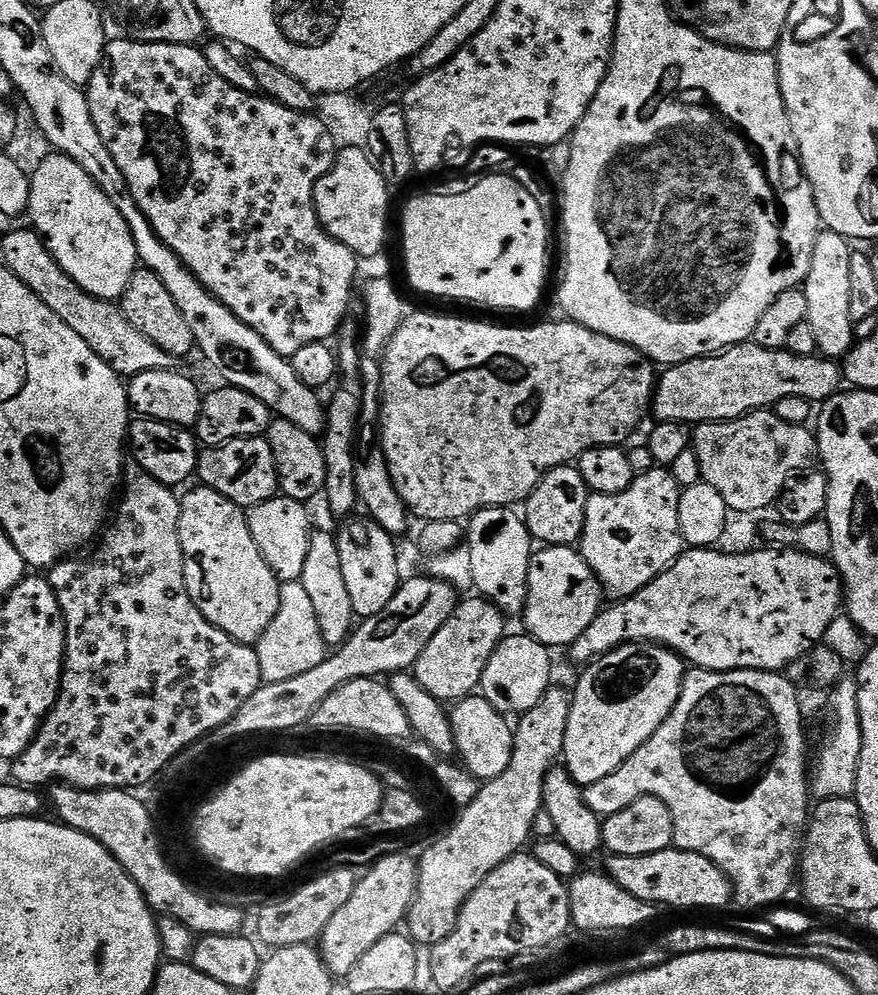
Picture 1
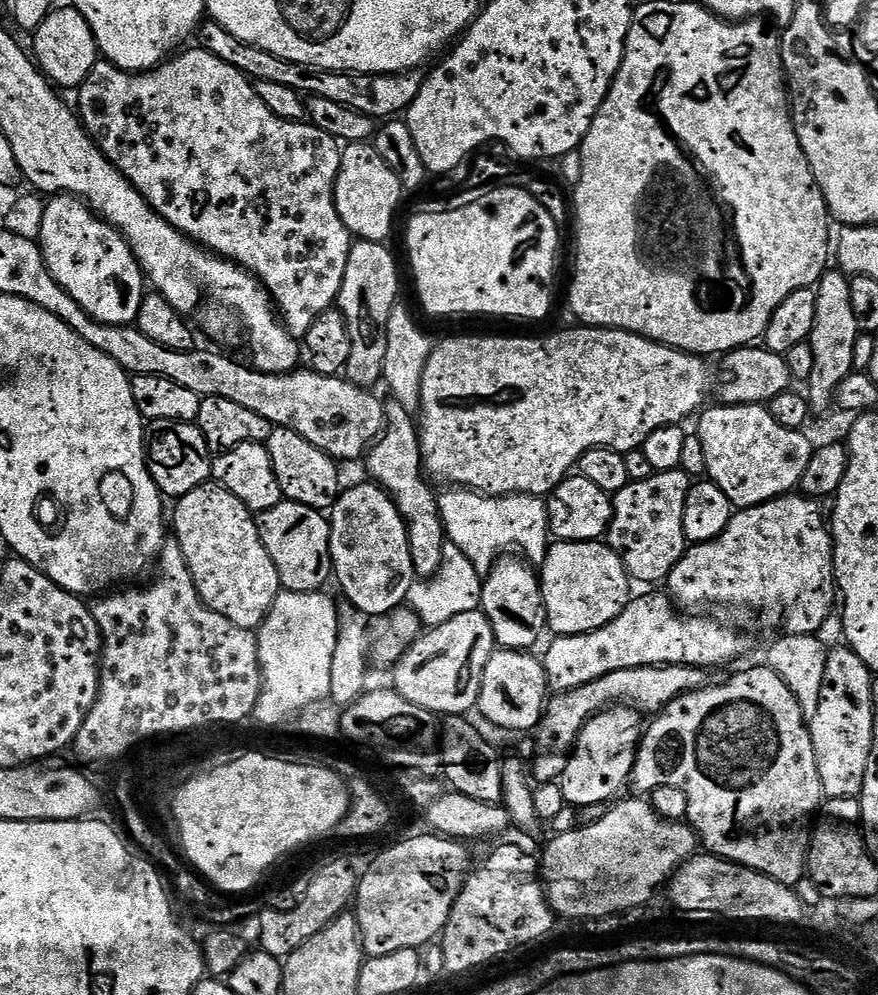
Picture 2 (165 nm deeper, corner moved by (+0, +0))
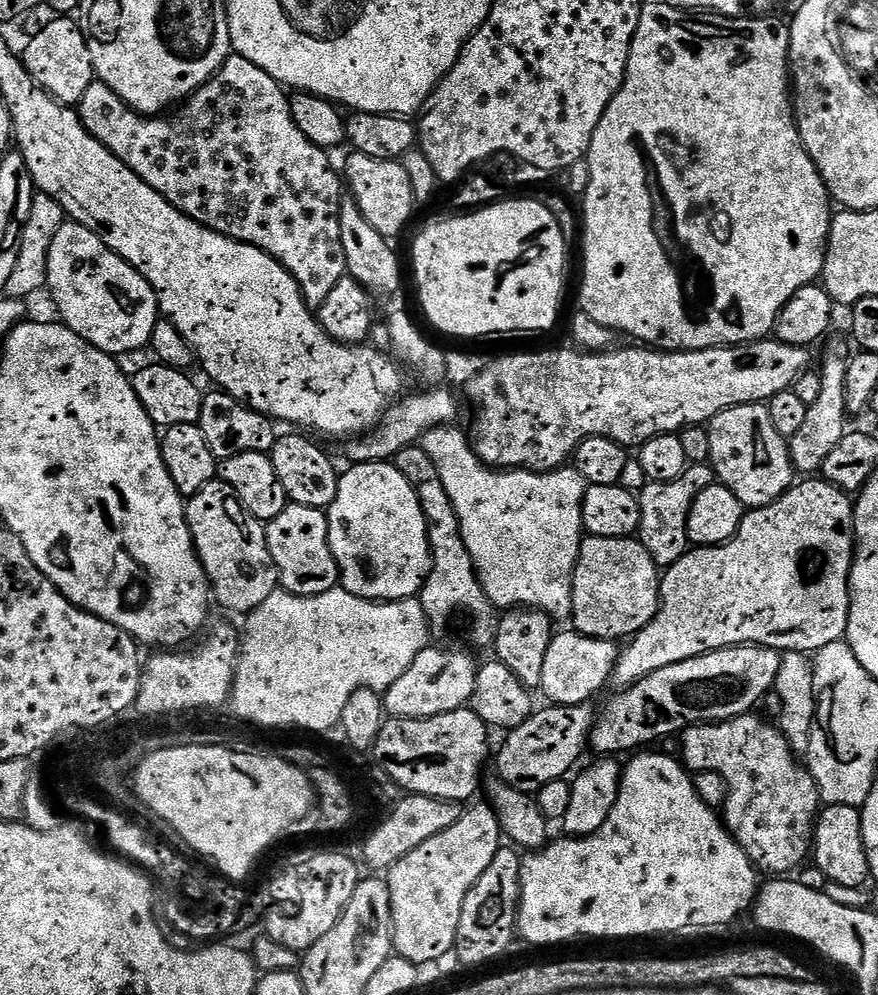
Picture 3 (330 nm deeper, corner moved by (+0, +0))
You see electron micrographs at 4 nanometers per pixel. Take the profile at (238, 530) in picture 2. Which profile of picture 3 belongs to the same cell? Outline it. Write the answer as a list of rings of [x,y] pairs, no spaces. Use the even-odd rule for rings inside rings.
[[[217,478],[202,486],[202,490],[187,501],[186,511],[192,541],[208,576],[215,603],[217,600],[232,612],[247,614],[278,591],[280,571],[270,554],[265,525],[240,505],[240,499],[226,482]]]

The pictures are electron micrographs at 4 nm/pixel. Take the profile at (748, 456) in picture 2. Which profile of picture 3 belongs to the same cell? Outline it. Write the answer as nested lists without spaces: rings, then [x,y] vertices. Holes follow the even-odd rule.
[[[767,403],[743,404],[722,410],[706,427],[710,434],[710,467],[717,481],[725,484],[745,509],[766,506],[792,487],[794,469],[788,440],[774,430]]]

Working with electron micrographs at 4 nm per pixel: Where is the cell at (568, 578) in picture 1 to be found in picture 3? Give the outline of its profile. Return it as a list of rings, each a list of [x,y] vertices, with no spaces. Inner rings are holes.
[[[585,535],[572,575],[570,624],[582,636],[624,642],[641,632],[660,608],[662,569],[636,538]]]

